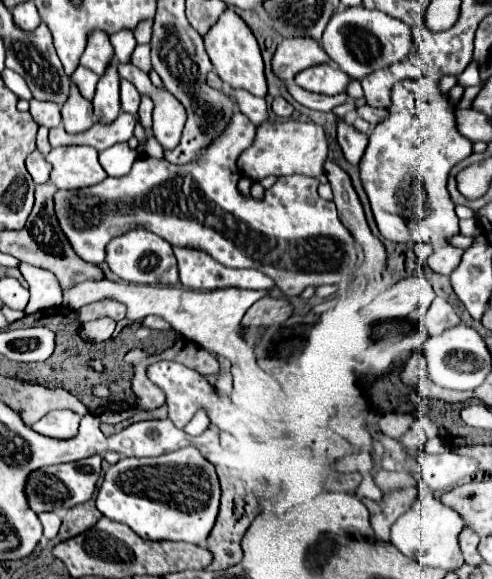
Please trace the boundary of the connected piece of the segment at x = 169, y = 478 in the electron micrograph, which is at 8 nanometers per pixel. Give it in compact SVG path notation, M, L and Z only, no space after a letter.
M180 448L156 458L122 458L104 474L96 496L102 516L130 526L144 540L182 540L204 546L216 522L220 484L214 466L196 450Z

